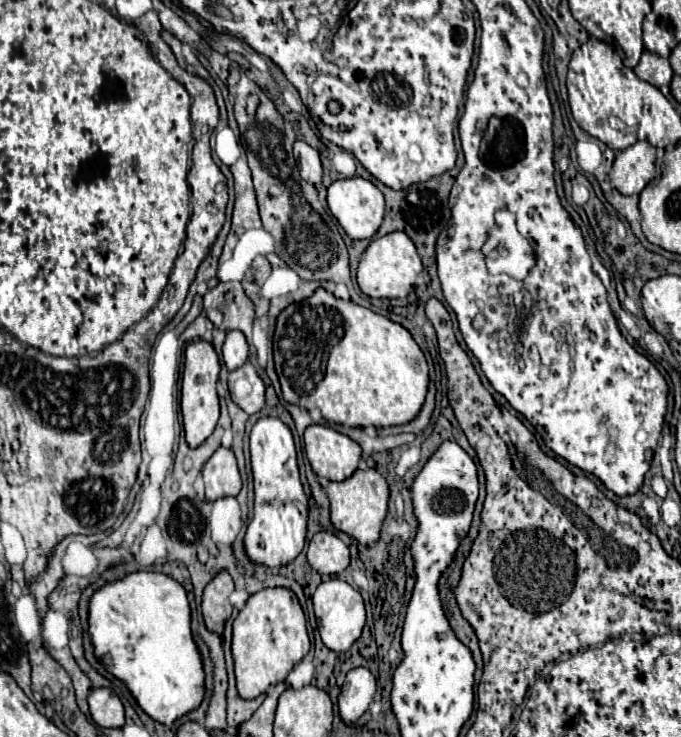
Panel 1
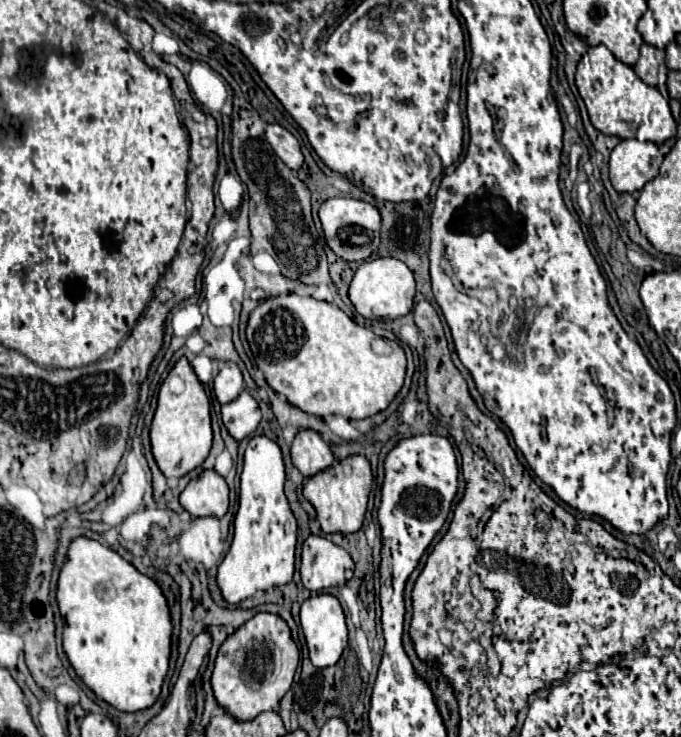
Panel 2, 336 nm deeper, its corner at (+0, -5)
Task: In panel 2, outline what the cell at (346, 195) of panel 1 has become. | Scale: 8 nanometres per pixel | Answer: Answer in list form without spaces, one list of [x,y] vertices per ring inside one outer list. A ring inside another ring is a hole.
[[[330,198],[326,200],[318,210],[322,232],[326,238],[326,244],[332,248],[332,252],[346,260],[346,262],[362,262],[368,260],[380,244],[380,214],[378,210],[362,200],[354,198]]]

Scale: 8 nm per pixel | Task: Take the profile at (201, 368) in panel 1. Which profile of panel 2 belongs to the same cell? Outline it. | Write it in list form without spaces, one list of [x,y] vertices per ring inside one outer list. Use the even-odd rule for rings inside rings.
[[[180,358],[174,364],[174,368],[160,386],[156,412],[150,424],[150,444],[152,444],[152,456],[166,478],[186,476],[190,470],[198,468],[210,452],[212,446],[210,402],[186,358]]]

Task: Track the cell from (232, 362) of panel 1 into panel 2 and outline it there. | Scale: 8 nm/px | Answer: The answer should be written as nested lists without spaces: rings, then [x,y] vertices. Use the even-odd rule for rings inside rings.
[[[222,362],[218,376],[214,378],[214,394],[220,404],[228,404],[236,400],[236,396],[244,390],[242,372],[234,362]]]

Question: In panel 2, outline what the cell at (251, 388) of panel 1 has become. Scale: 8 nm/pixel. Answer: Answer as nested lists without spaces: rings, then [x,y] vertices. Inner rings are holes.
[[[246,390],[234,402],[224,404],[220,412],[222,412],[222,424],[236,442],[240,442],[246,436],[252,436],[258,428],[260,408],[258,402]]]

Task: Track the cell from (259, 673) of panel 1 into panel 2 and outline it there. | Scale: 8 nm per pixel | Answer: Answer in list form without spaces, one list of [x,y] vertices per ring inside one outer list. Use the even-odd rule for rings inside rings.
[[[260,612],[254,618],[250,618],[242,628],[238,628],[235,633],[228,636],[218,650],[218,658],[214,664],[212,672],[212,690],[216,702],[236,720],[254,720],[260,712],[274,710],[282,696],[290,690],[292,686],[292,676],[298,666],[298,648],[290,636],[290,630],[286,622],[280,616]]]

